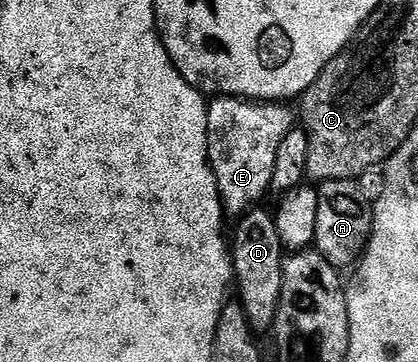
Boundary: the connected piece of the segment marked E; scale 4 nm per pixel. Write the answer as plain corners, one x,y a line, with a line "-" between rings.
221,96
212,99
207,105
207,149
213,178
219,191
219,201
223,203
224,213
228,217
238,218
250,212
253,206
264,203
263,199
271,192
273,165
277,162
277,149
281,138
296,127
297,116
283,102
256,102
237,96

